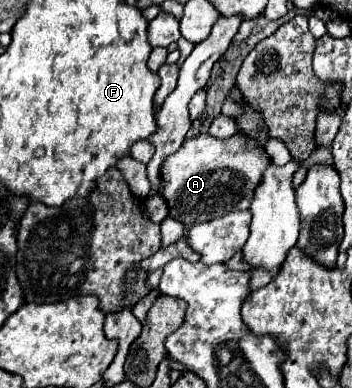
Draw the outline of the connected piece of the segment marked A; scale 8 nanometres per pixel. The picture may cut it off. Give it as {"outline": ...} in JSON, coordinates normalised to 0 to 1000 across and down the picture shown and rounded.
{"outline":[[[563,348],[523,363],[523,374],[460,425],[460,508],[477,518],[483,559],[540,585],[551,570],[597,570],[653,544],[699,544],[767,420],[750,379],[705,348],[665,348],[636,363],[597,348]]]}

